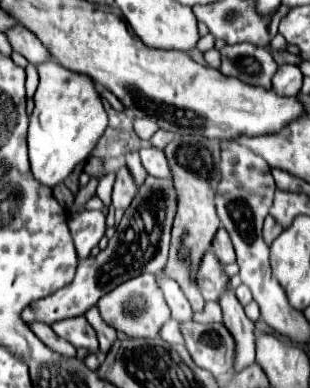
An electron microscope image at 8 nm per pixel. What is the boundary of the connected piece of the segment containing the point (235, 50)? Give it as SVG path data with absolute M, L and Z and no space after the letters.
M253 43L225 45L221 49L221 67L223 75L239 77L245 83L271 89L271 77L277 69L273 55L265 47L255 47Z

